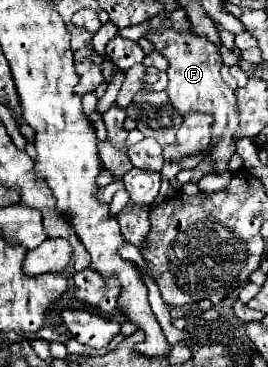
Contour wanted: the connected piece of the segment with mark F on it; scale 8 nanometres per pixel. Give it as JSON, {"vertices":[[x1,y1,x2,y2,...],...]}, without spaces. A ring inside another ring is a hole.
{"vertices":[[150,30,144,34,146,40,154,44,154,48,168,60,168,86,166,94,170,98,170,104,174,112,178,112,182,118,186,118,192,112,210,114,214,118,212,122,212,148,206,152,204,160,210,158,214,172,222,174,228,170,230,158,236,154,236,140,234,134,238,130,238,106,236,106,236,94,232,88,228,88,220,76,220,52,218,48,208,42,202,36,196,36,192,32,174,32,174,30]]}

